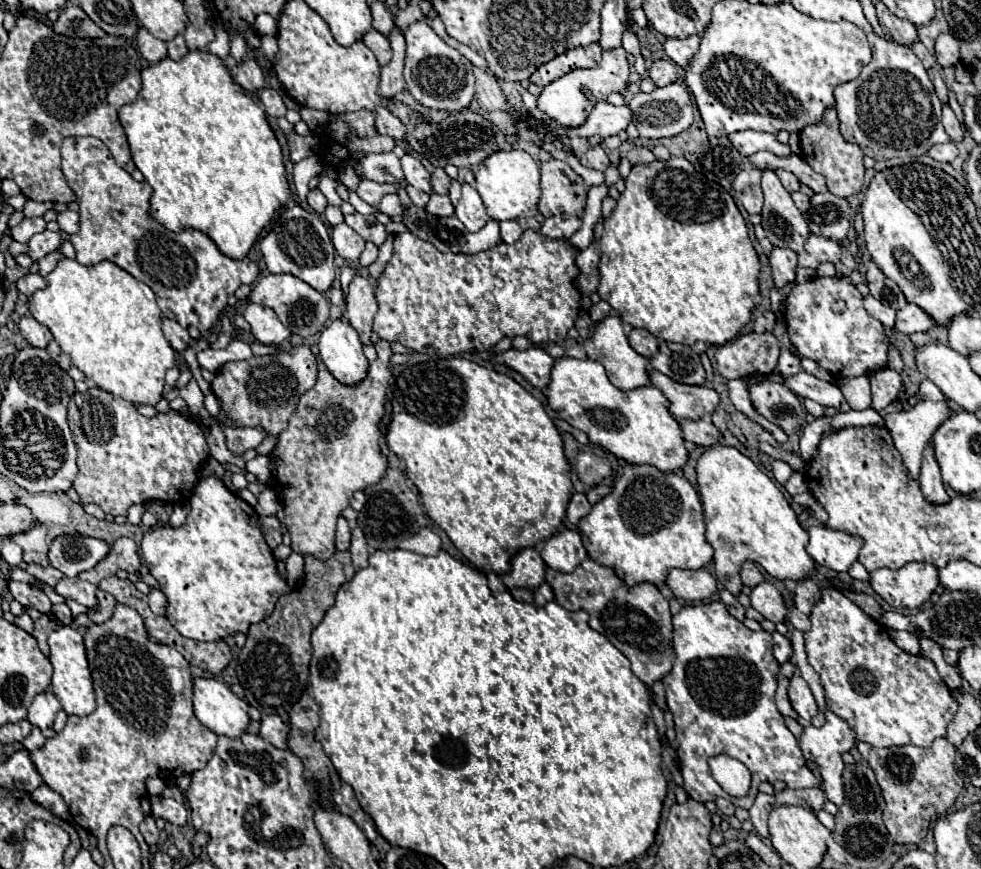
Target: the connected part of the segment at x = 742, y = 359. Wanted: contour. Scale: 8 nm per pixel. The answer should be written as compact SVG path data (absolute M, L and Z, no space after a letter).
M746 333L716 349L718 373L724 379L742 379L752 373L770 375L778 363L780 343L774 333Z

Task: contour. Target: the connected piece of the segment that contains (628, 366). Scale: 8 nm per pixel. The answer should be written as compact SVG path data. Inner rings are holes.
M608 315L600 323L596 323L592 329L592 335L584 341L584 347L590 359L596 359L604 365L610 383L616 385L618 389L628 391L628 389L648 385L648 367L646 367L648 361L628 345L628 339L626 339L626 333L622 329L622 321L618 315Z

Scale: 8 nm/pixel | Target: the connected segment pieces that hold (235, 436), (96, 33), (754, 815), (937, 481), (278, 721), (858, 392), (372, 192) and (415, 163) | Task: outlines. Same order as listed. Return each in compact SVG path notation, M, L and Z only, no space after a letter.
M226 425L224 433L226 433L228 449L234 455L244 455L248 449L256 449L264 441L264 437L266 437L266 433L262 429L252 429L252 427L238 429L238 427Z
M68 3L60 11L60 17L52 25L52 29L66 37L106 37L106 33L76 3Z
M758 793L754 805L750 807L750 821L754 823L756 833L762 835L762 837L768 837L768 825L766 825L766 819L768 819L768 813L770 813L770 809L772 809L774 805L776 805L774 795Z
M932 443L926 445L924 457L922 457L922 469L920 469L920 487L924 497L930 503L946 503L948 493L944 491L942 477L940 477L940 465L932 453Z
M264 715L260 719L260 737L280 749L280 741L286 741L288 723L280 715Z
M870 375L866 377L846 377L836 381L840 391L844 393L848 405L852 409L868 409L870 407Z
M362 181L360 187L356 189L358 197L364 199L364 201L366 201L368 205L372 205L374 209L378 209L378 203L380 203L380 199L382 199L386 193L394 193L394 191L396 191L394 185L388 185L388 183L378 185L378 183L374 183L374 181Z
M406 153L406 155L400 159L400 163L402 163L404 177L406 177L406 181L408 181L412 187L416 187L416 189L420 189L420 191L426 191L426 193L432 193L430 173L424 169L424 165L422 165L416 157L412 157L412 155Z

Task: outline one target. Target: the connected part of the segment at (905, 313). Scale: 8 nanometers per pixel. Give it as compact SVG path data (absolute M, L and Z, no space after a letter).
M908 303L896 315L896 329L902 331L902 333L906 333L906 335L916 333L916 331L928 331L932 325L934 325L932 317L928 317L928 313L924 313L914 303Z

